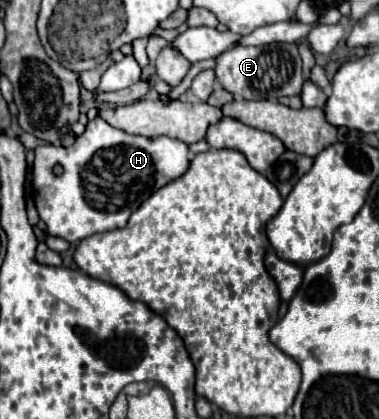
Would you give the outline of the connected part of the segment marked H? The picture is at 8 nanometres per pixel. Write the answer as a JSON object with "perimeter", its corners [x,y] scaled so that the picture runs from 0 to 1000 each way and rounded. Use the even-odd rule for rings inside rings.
{"perimeter":[[[269,282],[232,291],[227,315],[195,334],[190,348],[164,353],[142,344],[111,344],[90,358],[90,401],[84,401],[84,449],[90,449],[90,487],[111,530],[121,530],[127,558],[153,563],[179,578],[211,578],[243,558],[327,544],[343,511],[396,468],[406,453],[438,444],[443,434],[475,425],[496,396],[496,348],[475,334],[417,325],[417,329],[380,329],[380,325],[343,325],[311,305],[296,305]],[[164,391],[169,415],[142,420],[137,396]]]}

